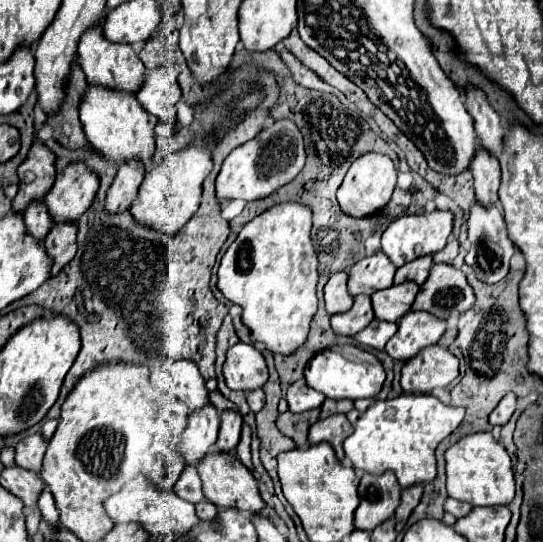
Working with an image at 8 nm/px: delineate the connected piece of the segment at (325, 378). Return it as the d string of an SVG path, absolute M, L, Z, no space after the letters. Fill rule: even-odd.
M333 345L323 353L317 353L305 367L305 381L309 387L321 391L331 399L363 399L375 397L385 381L381 361L355 345Z

